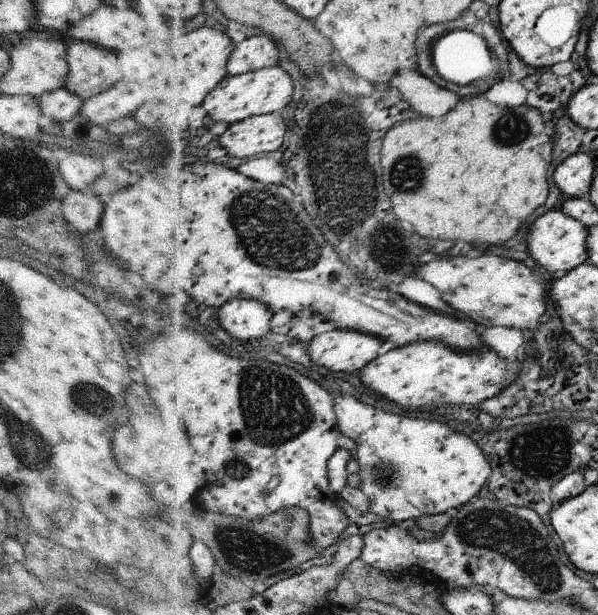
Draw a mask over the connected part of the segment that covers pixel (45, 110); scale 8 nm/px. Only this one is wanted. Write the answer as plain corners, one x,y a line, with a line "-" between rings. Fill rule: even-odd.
61,87
54,91
41,93
37,100
41,113
52,122
70,121
81,111
83,101
76,94

